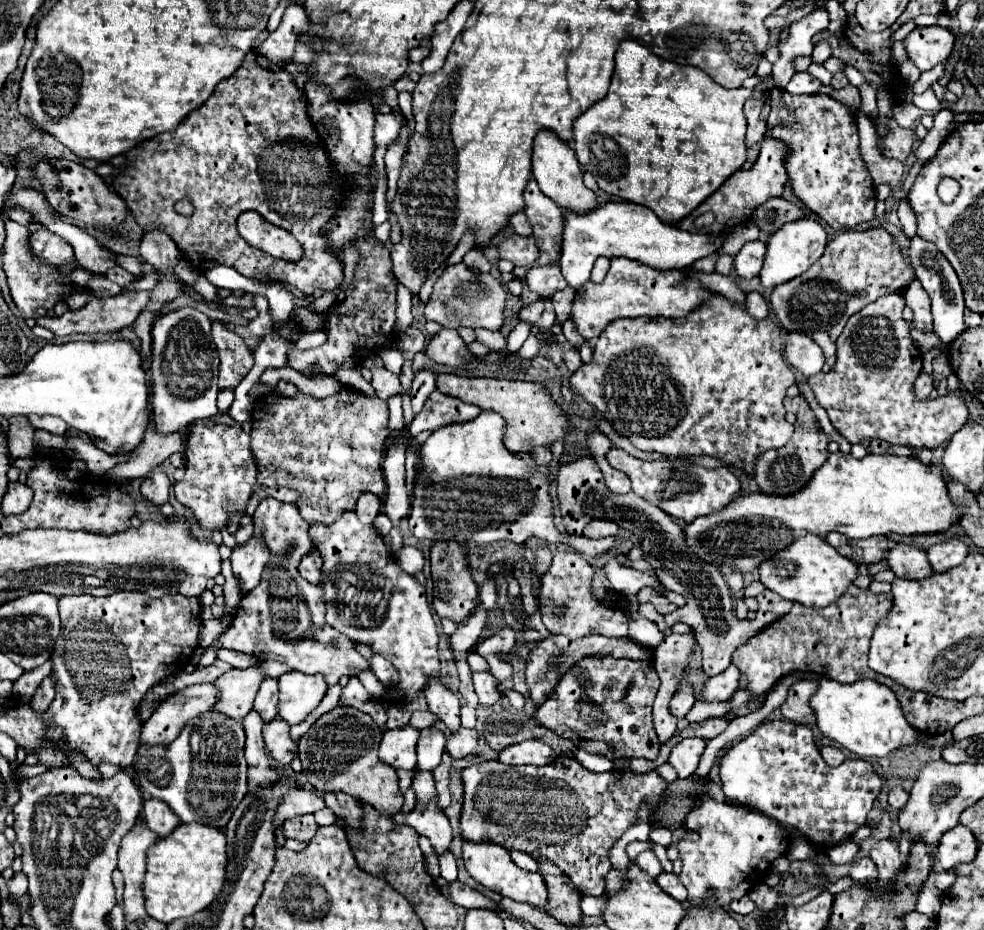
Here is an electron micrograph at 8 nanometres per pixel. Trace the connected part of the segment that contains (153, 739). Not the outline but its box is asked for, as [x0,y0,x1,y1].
[140,683,218,747]

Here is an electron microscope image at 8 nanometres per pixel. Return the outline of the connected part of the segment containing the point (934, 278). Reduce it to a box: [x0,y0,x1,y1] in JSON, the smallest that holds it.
[910,237,964,343]

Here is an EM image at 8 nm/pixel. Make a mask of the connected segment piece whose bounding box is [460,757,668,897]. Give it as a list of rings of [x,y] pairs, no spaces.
[[[570,757],[568,761],[554,761],[550,765],[544,765],[544,767],[508,767],[500,761],[488,761],[488,763],[480,763],[480,765],[470,765],[462,771],[462,785],[464,785],[464,807],[462,807],[462,817],[460,817],[460,835],[462,835],[462,841],[472,841],[472,843],[498,843],[502,845],[504,849],[512,851],[512,849],[518,849],[518,851],[524,851],[526,855],[534,857],[534,859],[546,859],[554,865],[560,867],[560,871],[570,877],[570,881],[576,885],[576,889],[582,893],[582,895],[594,895],[594,897],[600,897],[606,893],[606,873],[612,869],[610,861],[608,861],[608,849],[612,847],[612,843],[632,825],[638,823],[638,809],[642,803],[648,803],[650,807],[650,813],[654,813],[656,809],[656,803],[660,801],[662,793],[666,791],[668,783],[658,775],[656,769],[648,771],[648,773],[634,773],[634,771],[606,771],[606,773],[592,773],[588,771],[586,767],[582,767],[580,763],[576,763],[574,757]]]

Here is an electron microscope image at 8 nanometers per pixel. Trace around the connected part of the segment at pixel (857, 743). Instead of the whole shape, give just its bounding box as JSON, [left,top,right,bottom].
[810,677,920,757]

